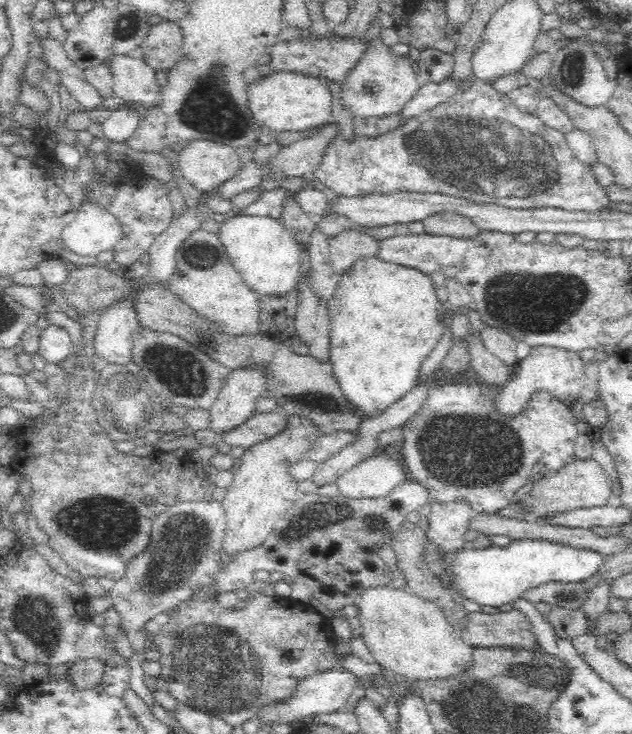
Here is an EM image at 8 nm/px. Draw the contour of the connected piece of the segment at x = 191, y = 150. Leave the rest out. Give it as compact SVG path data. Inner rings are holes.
M191 140L179 152L176 167L202 193L212 192L240 172L242 162L231 146L213 140Z

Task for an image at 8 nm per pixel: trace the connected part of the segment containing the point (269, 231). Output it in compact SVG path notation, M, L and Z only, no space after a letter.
M248 212L241 213L231 219L221 219L218 236L225 246L225 252L229 256L230 262L234 264L234 268L242 276L244 284L253 293L258 294L260 298L282 299L296 291L301 278L300 260L302 260L302 251L298 248L298 243L282 228L279 220L254 216Z

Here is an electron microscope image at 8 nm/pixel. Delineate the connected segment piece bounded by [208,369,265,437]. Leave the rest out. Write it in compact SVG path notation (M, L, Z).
M250 369L234 371L230 382L220 392L210 408L210 429L215 437L228 434L245 424L255 413L255 403L260 399L265 386L263 378Z

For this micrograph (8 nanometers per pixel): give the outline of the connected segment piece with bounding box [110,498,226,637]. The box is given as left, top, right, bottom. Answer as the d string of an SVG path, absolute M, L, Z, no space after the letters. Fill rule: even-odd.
M215 499L208 501L178 501L176 506L170 506L166 512L162 512L154 526L150 542L144 550L139 551L126 562L122 578L114 581L110 595L113 601L112 607L118 612L120 625L118 630L122 636L132 636L136 632L145 630L146 622L153 620L158 614L170 614L174 612L181 602L187 601L198 594L220 594L223 592L219 586L219 574L222 572L222 538L226 532L226 514L221 502Z

